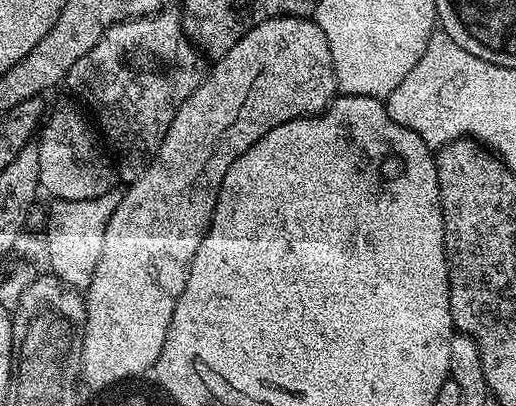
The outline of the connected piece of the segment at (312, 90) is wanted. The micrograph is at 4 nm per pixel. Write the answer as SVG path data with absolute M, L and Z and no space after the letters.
M273 17L267 21L261 21L256 27L252 27L224 56L217 58L209 66L208 72L203 76L202 82L196 87L193 95L186 100L176 111L176 119L172 119L172 127L168 127L168 135L164 135L164 143L160 143L160 151L150 160L150 166L136 180L125 186L120 205L112 211L108 219L107 231L104 234L104 247L100 254L100 261L96 264L95 274L92 275L91 285L84 291L86 302L86 334L82 340L82 372L81 380L86 381L94 389L106 389L117 381L126 381L129 377L138 377L141 373L149 374L154 364L158 361L160 351L164 347L164 339L168 335L168 327L172 323L172 315L176 311L176 303L186 286L186 280L190 274L190 264L204 239L204 235L210 229L214 218L214 208L220 195L220 187L224 183L224 175L252 143L256 143L272 127L280 127L280 123L288 123L292 119L301 117L313 117L325 110L326 106L336 96L334 84L334 64L332 63L332 51L328 51L328 39L324 39L324 31L310 17Z

